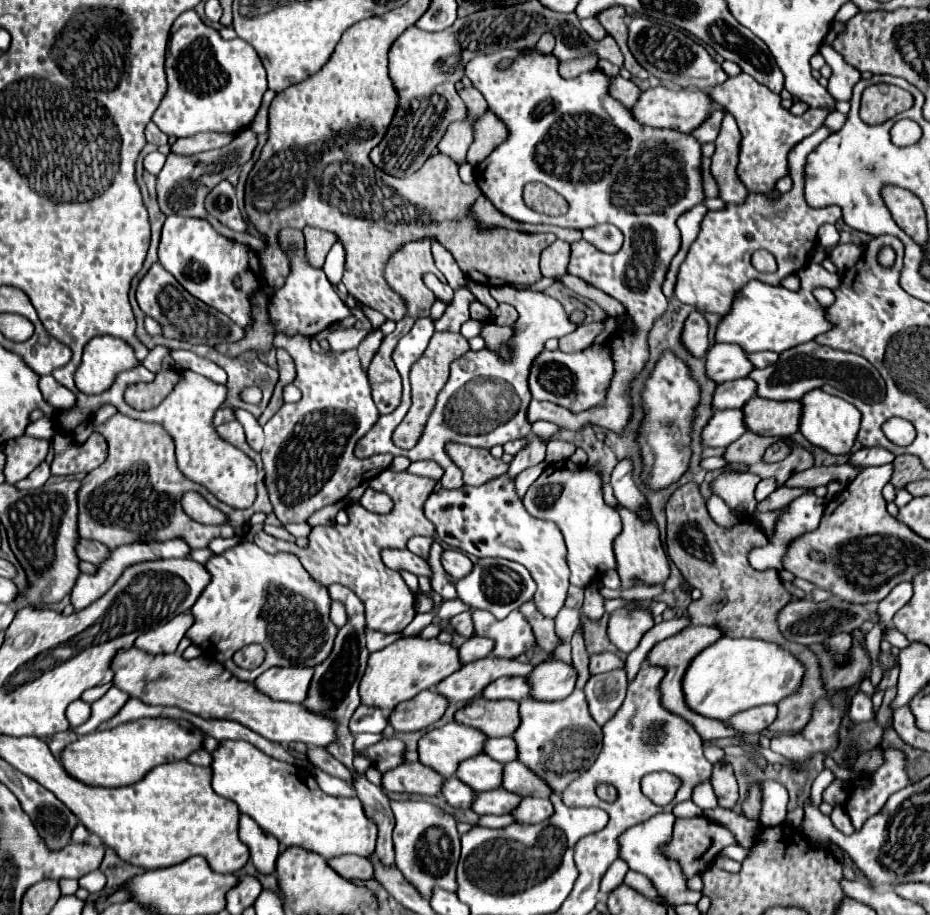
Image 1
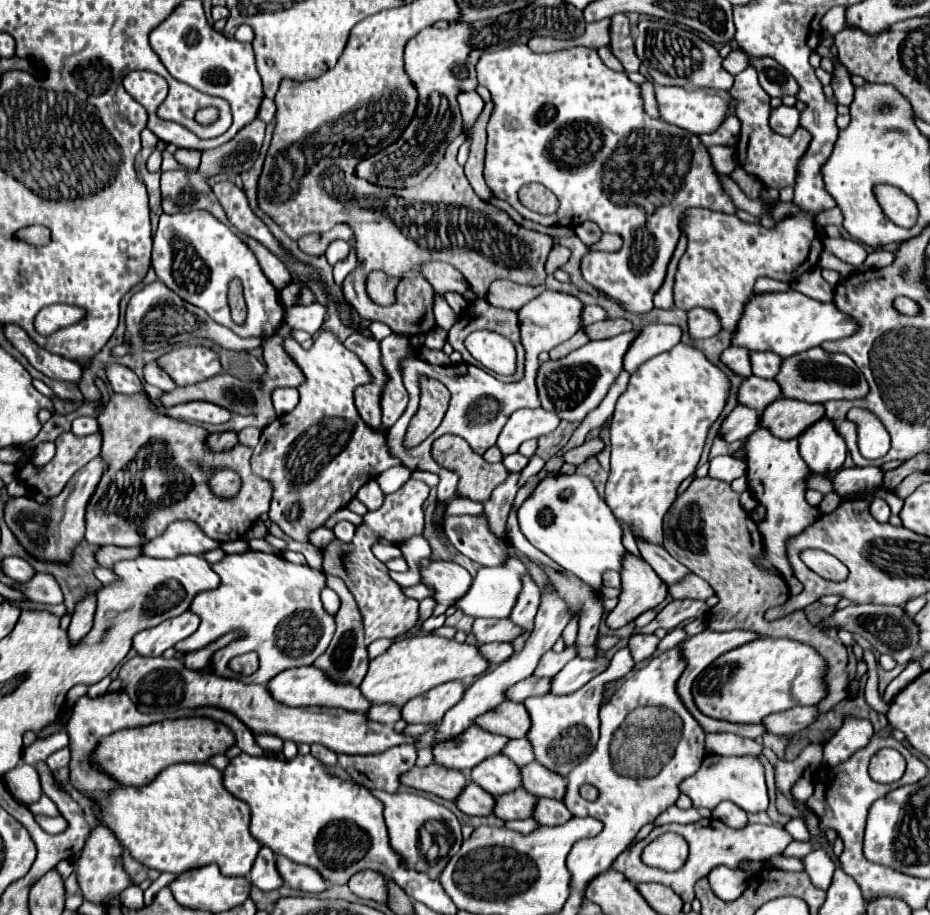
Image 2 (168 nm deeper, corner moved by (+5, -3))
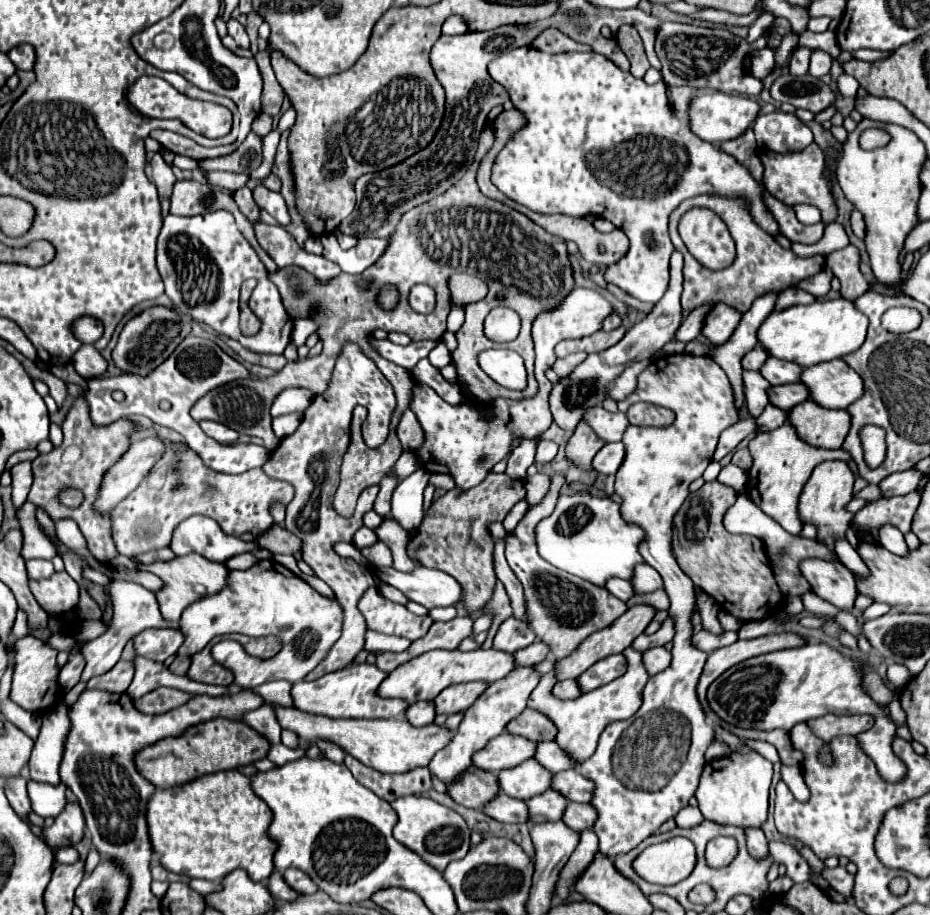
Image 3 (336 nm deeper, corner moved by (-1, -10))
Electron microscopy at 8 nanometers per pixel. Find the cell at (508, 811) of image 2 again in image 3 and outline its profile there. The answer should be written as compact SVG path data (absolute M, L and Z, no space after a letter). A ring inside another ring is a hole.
M546 790L544 794L538 794L530 800L526 800L528 806L528 822L558 822L564 814L566 798L562 798L554 790Z

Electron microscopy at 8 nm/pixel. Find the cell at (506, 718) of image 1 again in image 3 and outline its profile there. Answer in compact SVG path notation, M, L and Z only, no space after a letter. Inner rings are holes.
M526 708L522 714L518 714L512 722L506 724L506 732L524 736L532 742L544 742L552 740L556 734L556 726L540 712Z

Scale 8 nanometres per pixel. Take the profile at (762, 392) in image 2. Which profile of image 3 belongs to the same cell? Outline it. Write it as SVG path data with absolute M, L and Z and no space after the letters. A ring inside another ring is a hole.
M794 382L788 386L772 386L768 390L768 398L770 398L770 404L788 412L792 406L796 406L808 398L808 388L804 388L804 384L800 384L800 382Z

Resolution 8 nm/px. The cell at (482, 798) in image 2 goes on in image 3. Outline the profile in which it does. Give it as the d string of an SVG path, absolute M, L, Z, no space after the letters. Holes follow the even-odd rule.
M498 792L484 808L482 812L498 822L510 824L510 822L526 822L528 818L528 810L526 810L526 802L510 798L502 792Z

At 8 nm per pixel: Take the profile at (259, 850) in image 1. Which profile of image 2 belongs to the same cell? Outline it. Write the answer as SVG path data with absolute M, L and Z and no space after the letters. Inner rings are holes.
M268 847L260 849L258 859L250 871L250 881L252 885L256 885L262 891L274 891L284 885L276 869L276 855Z

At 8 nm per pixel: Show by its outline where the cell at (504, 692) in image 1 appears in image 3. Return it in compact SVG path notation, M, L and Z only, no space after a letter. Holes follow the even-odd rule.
M562 680L556 682L552 688L552 696L566 700L566 698L578 698L580 696L580 688L576 686L576 680Z

